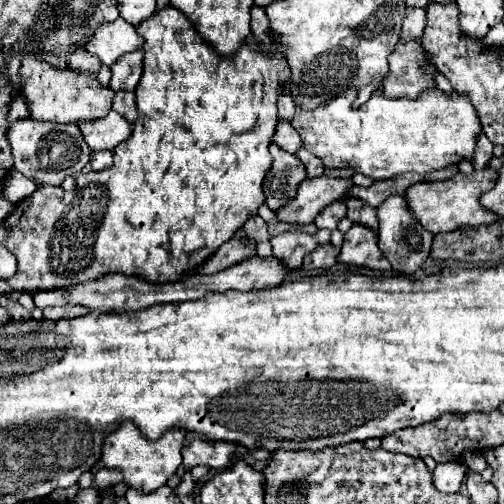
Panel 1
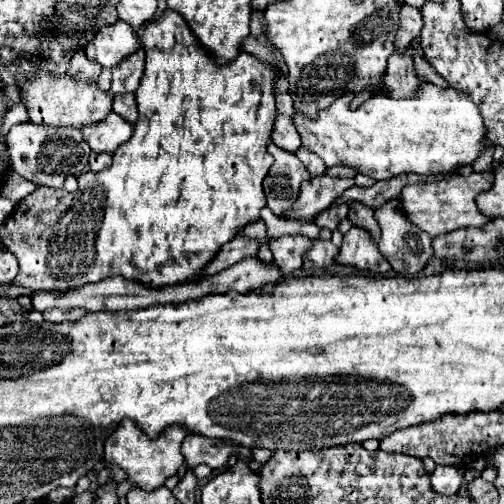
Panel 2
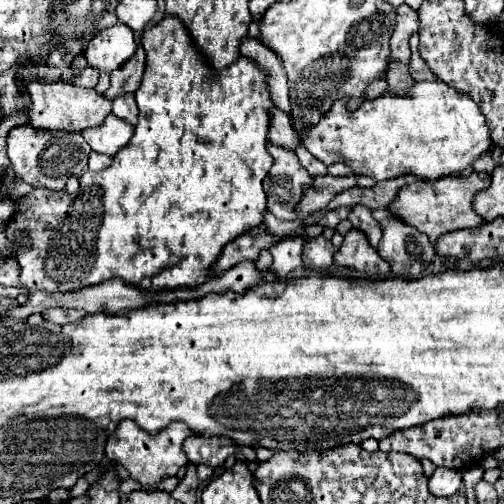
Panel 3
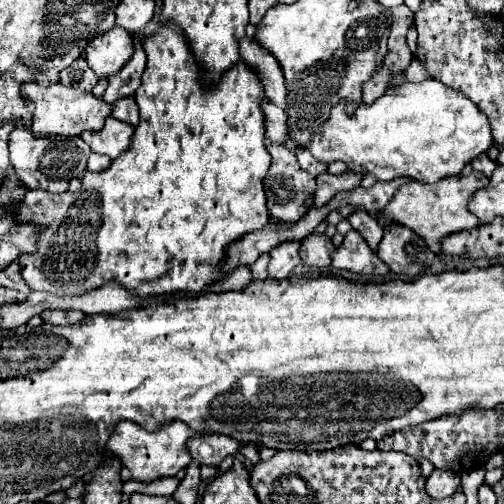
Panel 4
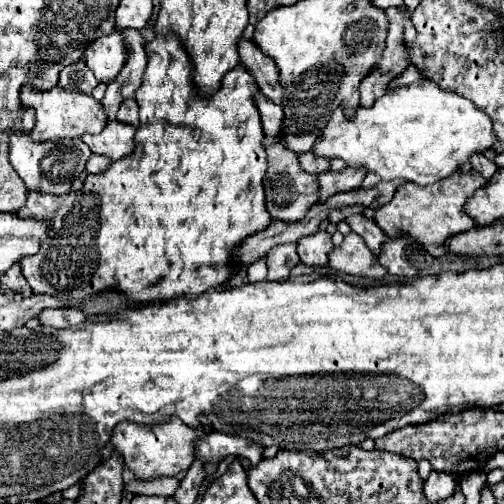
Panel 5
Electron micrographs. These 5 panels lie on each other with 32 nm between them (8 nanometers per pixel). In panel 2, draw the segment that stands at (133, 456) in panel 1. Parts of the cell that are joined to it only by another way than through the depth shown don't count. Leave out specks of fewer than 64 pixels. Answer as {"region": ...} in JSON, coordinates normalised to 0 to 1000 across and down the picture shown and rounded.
{"region":[[[250,829],[214,865],[214,873],[206,881],[206,913],[218,925],[246,929],[254,937],[254,952],[262,952],[274,968],[306,972],[306,968],[321,964],[329,948],[345,944],[353,937],[353,929],[365,921],[365,905],[357,897],[357,885],[373,861],[377,857],[365,845],[341,841],[313,869],[294,869],[262,833]]]}

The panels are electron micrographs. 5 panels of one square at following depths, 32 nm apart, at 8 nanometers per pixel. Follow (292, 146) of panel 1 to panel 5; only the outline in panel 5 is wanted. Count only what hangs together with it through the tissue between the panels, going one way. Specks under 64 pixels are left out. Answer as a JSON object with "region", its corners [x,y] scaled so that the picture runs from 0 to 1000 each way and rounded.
{"region":[[[508,183],[504,187],[504,202],[508,202],[508,214],[516,222],[516,234],[520,234],[520,254],[524,254],[524,266],[532,274],[548,270],[548,262],[556,262],[560,254],[560,210],[544,206],[540,198],[532,198],[520,183]]]}

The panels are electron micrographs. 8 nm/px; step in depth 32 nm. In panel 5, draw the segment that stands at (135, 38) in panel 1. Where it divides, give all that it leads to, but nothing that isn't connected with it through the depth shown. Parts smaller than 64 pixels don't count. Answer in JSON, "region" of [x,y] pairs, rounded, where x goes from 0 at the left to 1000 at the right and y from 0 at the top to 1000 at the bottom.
{"region":[[[230,56],[222,67],[187,79],[167,103],[167,123],[194,163],[218,167],[246,131],[246,79],[238,79],[238,60]]]}

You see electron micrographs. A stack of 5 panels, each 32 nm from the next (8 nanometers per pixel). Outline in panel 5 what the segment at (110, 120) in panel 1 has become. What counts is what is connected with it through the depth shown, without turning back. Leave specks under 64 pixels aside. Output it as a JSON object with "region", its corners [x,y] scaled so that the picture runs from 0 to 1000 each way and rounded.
{"region":[[[210,246],[210,254],[198,266],[187,270],[163,270],[163,278],[175,286],[175,294],[187,306],[214,310],[222,321],[250,313],[266,302],[266,262],[270,254],[250,246]]]}

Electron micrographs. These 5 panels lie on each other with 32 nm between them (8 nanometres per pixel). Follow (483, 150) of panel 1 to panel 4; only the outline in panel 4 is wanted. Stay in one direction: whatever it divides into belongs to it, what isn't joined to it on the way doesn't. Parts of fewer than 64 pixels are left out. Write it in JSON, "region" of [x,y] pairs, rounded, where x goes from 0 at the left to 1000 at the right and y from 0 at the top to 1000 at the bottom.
{"region":[[[952,306],[952,310],[944,310],[944,313],[937,317],[937,333],[948,337],[948,341],[956,341],[964,353],[972,353],[976,341],[984,337],[984,321],[976,321],[964,306]]]}

